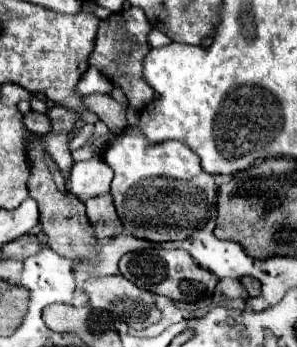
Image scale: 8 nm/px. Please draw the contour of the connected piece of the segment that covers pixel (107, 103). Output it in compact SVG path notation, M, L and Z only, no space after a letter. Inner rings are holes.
M89 95L83 99L83 105L87 111L93 111L99 115L99 119L109 127L109 129L123 129L127 127L127 119L125 119L125 107L121 107L111 95Z

